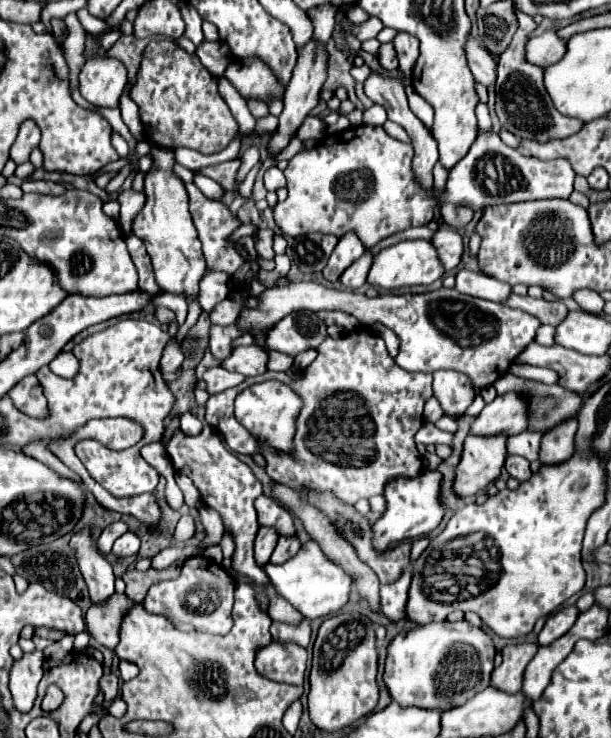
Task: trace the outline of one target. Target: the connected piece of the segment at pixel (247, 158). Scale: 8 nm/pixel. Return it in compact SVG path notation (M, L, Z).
M250 142L250 146L246 148L246 152L242 154L242 166L238 170L238 176L240 176L240 182L246 178L246 174L250 172L250 168L260 160L260 150L254 142Z

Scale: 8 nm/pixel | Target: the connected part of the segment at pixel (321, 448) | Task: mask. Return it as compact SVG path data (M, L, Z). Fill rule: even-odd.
M360 326L360 330L346 334L340 340L326 338L322 346L318 346L316 360L302 370L302 378L290 380L284 372L266 372L256 378L246 378L242 384L228 388L226 392L212 394L206 404L206 416L208 424L216 428L225 443L234 452L252 454L260 452L266 458L266 472L270 478L274 478L278 484L298 488L298 486L310 486L314 490L332 490L338 494L340 500L348 504L356 504L360 498L372 498L376 494L384 494L388 482L396 478L416 478L422 472L422 458L414 444L414 434L422 426L422 408L424 402L432 396L432 376L430 374L410 374L408 370L402 370L394 358L388 354L384 340L374 334L372 330ZM264 380L280 380L288 384L300 398L302 408L296 416L296 436L294 436L294 454L278 452L270 446L262 446L258 438L254 438L234 416L234 400L236 394L242 392L246 386L254 382Z

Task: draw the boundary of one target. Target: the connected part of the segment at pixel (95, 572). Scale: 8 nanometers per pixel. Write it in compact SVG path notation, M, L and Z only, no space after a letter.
M90 527L82 528L72 536L70 548L76 554L76 562L86 580L92 604L106 602L114 594L114 574L112 566L96 550Z

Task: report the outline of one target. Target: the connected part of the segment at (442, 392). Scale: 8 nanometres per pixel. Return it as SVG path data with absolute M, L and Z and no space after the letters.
M438 370L434 374L434 396L438 398L444 414L456 420L474 402L476 394L466 374L458 374L456 370Z

